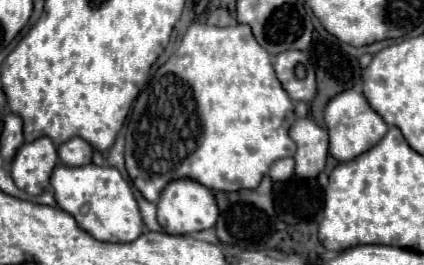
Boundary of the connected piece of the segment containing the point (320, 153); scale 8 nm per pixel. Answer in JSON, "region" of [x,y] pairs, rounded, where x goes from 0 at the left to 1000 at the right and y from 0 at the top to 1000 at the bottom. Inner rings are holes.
{"region":[[[703,449],[689,487],[684,517],[703,547],[693,585],[698,600],[698,660],[712,675],[750,668],[769,630],[774,592],[774,502],[769,487],[750,479],[736,449]]]}

